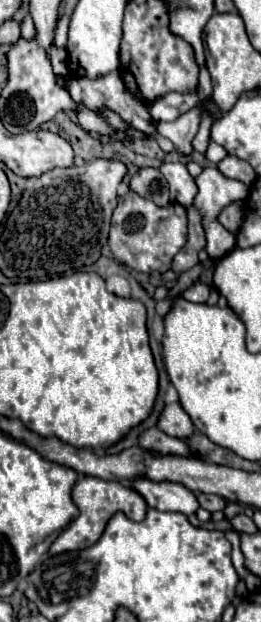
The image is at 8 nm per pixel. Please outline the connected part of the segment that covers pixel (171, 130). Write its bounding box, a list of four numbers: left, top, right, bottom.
[156,105,202,155]

